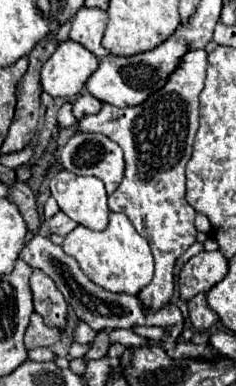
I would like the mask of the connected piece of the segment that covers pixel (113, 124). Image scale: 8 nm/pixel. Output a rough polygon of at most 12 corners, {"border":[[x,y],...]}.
{"border":[[207,51],[181,57],[145,103],[77,121],[125,155],[109,209],[149,241],[145,311],[173,295],[195,243],[185,167]]}

